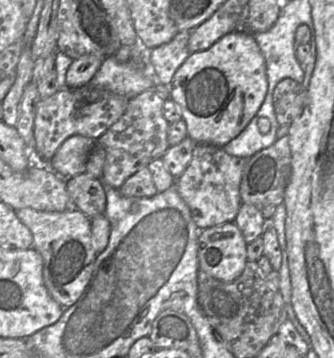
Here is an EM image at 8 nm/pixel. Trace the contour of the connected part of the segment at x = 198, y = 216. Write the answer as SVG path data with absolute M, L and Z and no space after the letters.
M205 143L195 145L190 163L176 178L174 186L200 230L235 222L242 204L240 184L248 159L230 155L223 147Z

